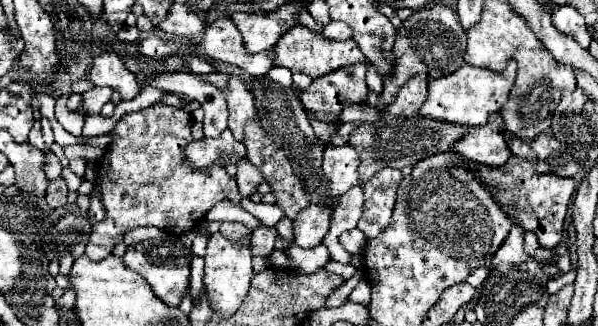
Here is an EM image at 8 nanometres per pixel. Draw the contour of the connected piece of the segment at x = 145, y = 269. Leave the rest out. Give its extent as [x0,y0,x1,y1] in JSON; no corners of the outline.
[123,240,189,306]

